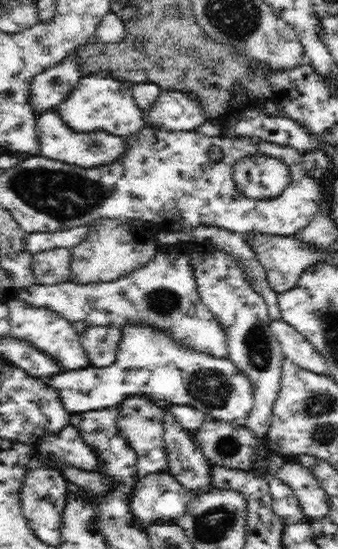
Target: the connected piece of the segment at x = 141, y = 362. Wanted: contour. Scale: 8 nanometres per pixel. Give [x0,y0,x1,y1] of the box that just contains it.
[46,325,254,426]

